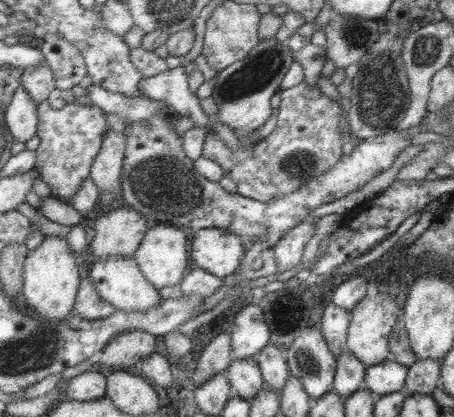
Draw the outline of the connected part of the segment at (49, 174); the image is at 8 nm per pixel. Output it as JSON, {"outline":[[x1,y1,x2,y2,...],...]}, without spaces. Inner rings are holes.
{"outline":[[47,100,38,104,38,127,36,135,39,137,39,144,35,149,34,168,40,172,40,179,53,189,52,197,70,205,64,199,72,197,81,182,89,176,92,160,97,149,100,148,100,143,102,143,101,133,107,127,103,110,94,105,82,106,81,104,74,104,72,102,71,104,66,103,60,110,52,110,48,106]]}

